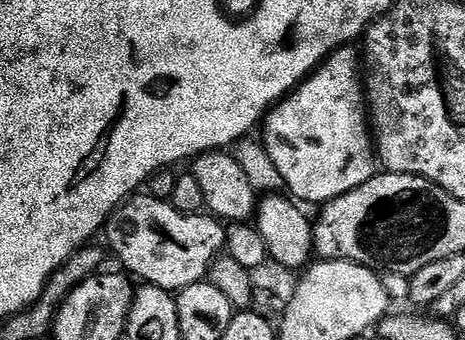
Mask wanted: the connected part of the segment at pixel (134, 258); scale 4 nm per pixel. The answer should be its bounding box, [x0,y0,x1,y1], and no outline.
[108,194,226,294]

